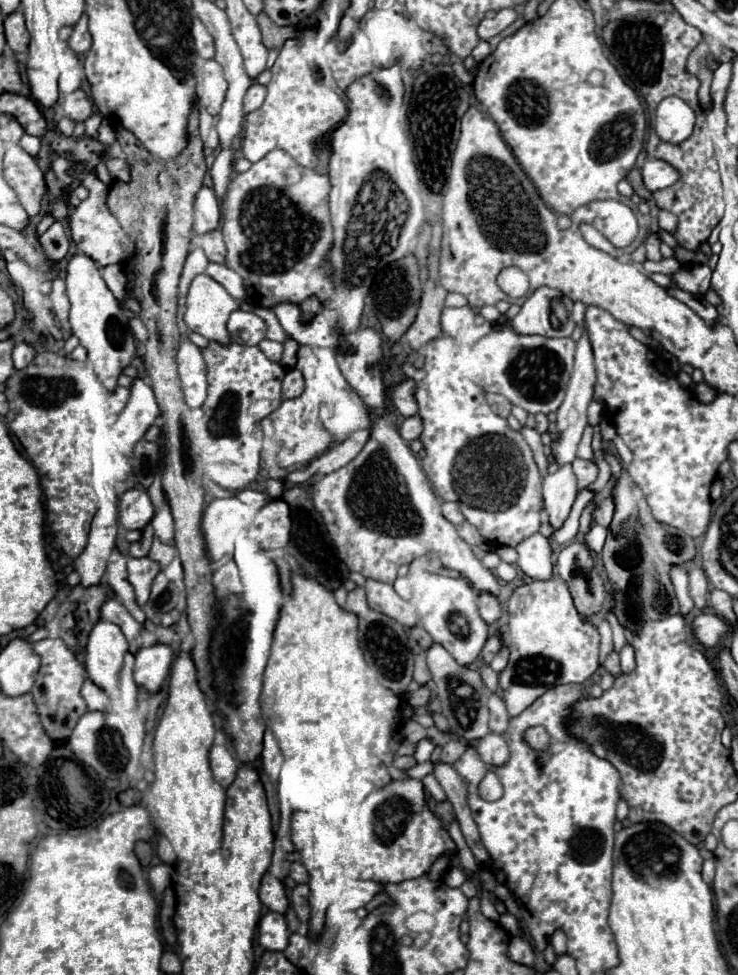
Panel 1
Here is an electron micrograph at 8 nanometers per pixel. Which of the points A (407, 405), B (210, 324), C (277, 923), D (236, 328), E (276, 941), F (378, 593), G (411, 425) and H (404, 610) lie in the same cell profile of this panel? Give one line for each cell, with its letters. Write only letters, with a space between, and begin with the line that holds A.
A
B
C E
D
F H
G

